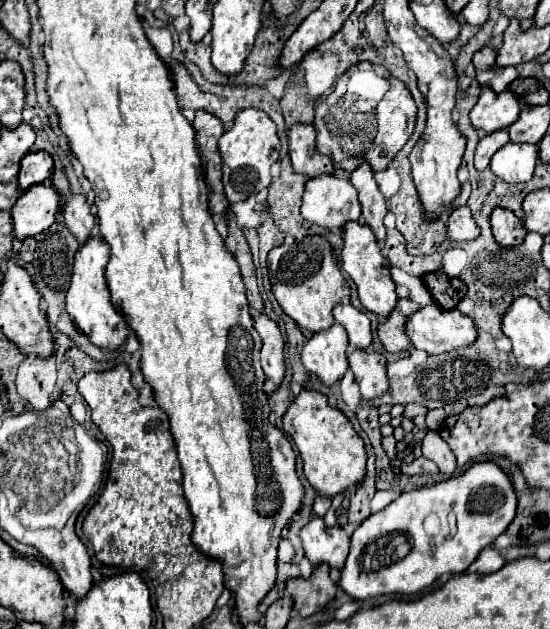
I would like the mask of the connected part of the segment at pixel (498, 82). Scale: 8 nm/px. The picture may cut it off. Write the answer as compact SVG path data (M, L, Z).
M484 47L474 53L472 63L476 67L476 79L480 87L490 87L494 93L504 91L516 77L514 67L496 67L496 51L492 47Z

